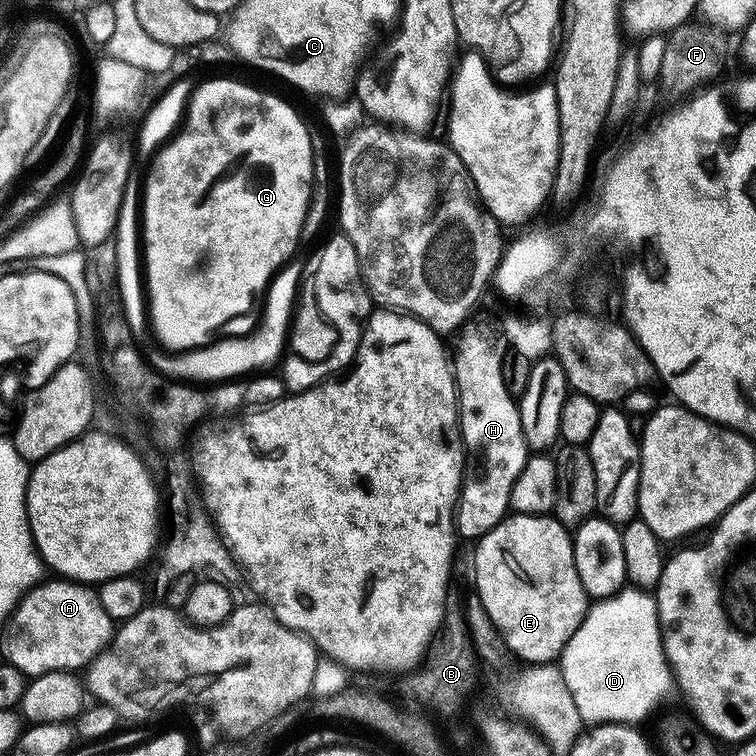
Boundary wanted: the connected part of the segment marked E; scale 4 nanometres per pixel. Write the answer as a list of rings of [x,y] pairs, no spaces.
[[[509,514],[494,530],[490,530],[486,535],[481,536],[476,548],[476,592],[480,595],[479,607],[486,610],[488,620],[495,624],[497,633],[502,640],[508,643],[509,648],[522,659],[528,660],[529,665],[551,664],[563,652],[564,647],[570,642],[574,630],[584,621],[584,615],[590,607],[590,597],[586,589],[582,586],[582,578],[578,578],[578,570],[574,562],[574,550],[572,549],[572,536],[569,529],[565,528],[555,515],[545,514],[543,516],[522,516],[519,514]]]

